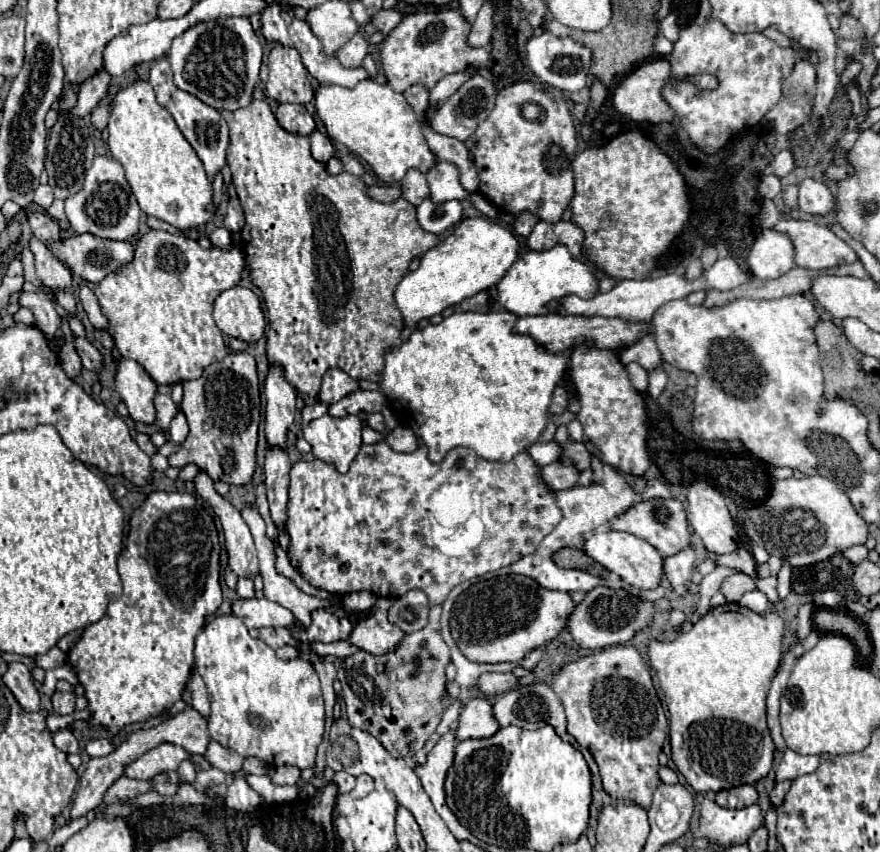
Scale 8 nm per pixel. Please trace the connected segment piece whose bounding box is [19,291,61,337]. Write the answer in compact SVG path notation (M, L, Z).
M21 291L19 305L33 311L37 319L37 329L43 331L47 337L53 337L61 327L61 317L57 315L51 299L45 293L25 293Z

